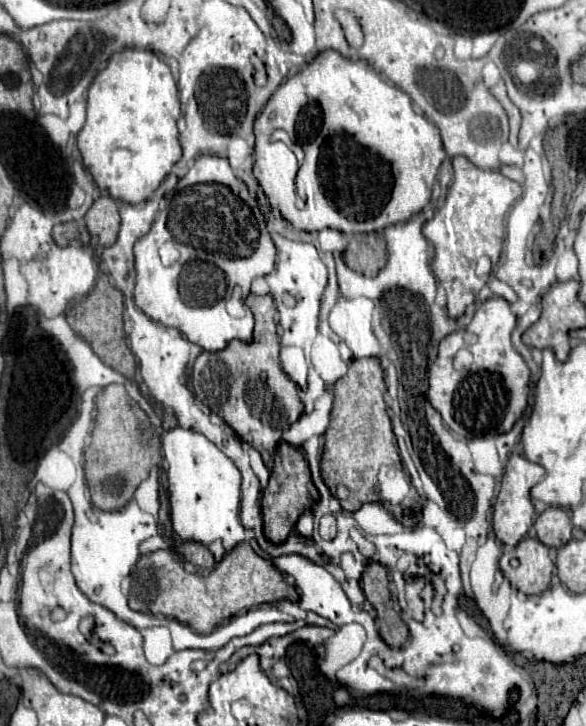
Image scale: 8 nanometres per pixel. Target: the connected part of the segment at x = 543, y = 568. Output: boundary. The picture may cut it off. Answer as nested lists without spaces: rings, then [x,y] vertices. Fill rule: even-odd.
[[[524,537],[516,547],[510,547],[500,557],[500,569],[510,585],[526,595],[538,595],[550,587],[554,561],[538,539]]]

